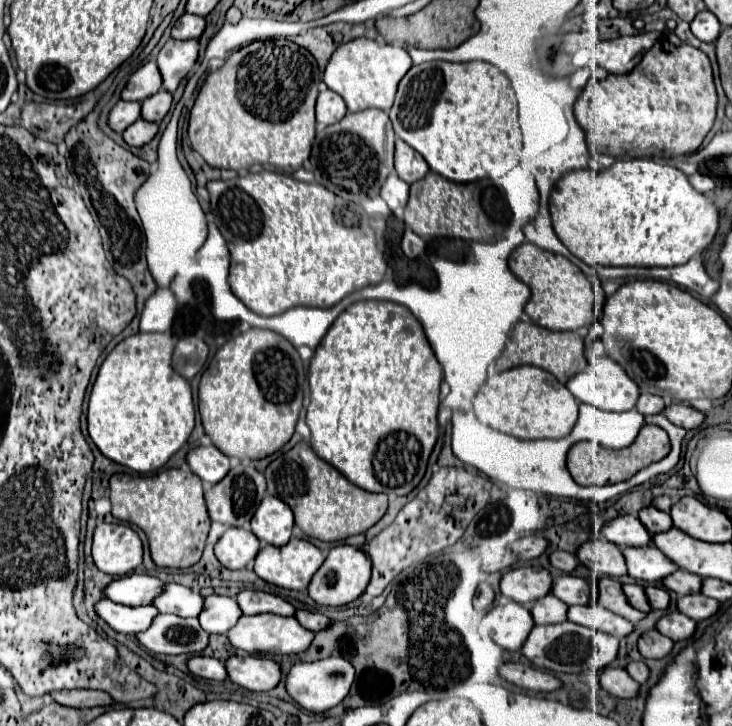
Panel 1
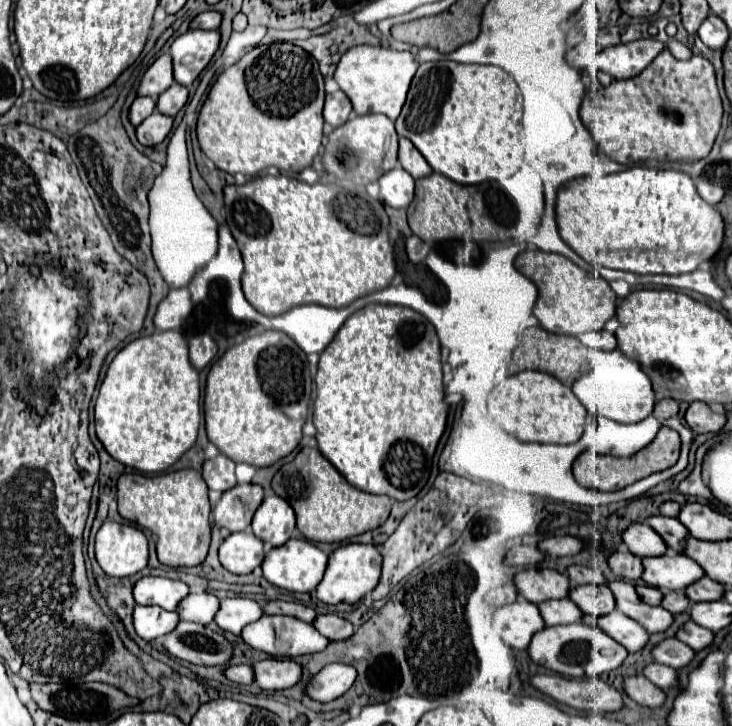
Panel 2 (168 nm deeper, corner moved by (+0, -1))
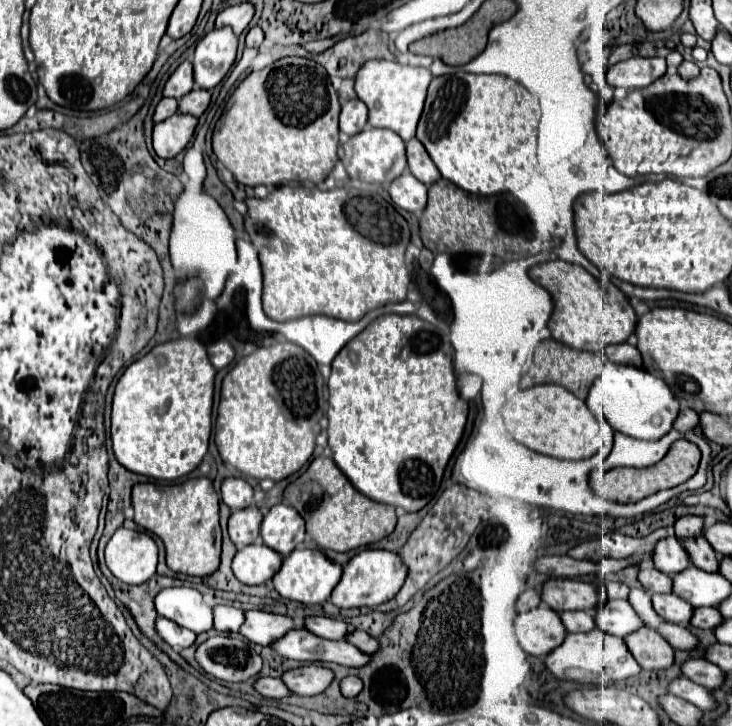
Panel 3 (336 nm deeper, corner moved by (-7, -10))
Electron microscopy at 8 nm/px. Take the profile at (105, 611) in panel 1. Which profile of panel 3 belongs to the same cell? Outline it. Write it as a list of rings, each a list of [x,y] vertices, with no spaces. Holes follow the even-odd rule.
[[[159,616],[155,620],[155,630],[157,634],[173,648],[173,650],[181,650],[181,648],[187,648],[195,642],[195,632],[187,630],[187,628],[181,628],[179,624]]]

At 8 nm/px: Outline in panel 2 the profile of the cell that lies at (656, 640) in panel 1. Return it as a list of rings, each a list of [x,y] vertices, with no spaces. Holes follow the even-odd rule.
[[[664,639],[660,645],[656,645],[652,649],[652,655],[658,663],[664,663],[674,669],[682,669],[694,659],[696,653],[694,653],[694,649],[690,649],[686,643],[678,641],[678,639]]]

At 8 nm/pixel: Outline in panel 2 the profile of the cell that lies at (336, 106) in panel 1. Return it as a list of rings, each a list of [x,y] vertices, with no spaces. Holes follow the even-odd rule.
[[[336,91],[326,95],[326,105],[324,105],[324,119],[326,123],[340,127],[348,121],[348,117],[352,115],[352,105],[346,97],[344,91]]]

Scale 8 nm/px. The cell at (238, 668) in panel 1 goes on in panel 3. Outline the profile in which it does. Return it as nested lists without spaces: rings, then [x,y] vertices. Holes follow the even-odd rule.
[[[309,664],[309,666],[283,672],[281,680],[293,694],[315,696],[315,694],[321,694],[331,684],[333,672],[329,668]]]

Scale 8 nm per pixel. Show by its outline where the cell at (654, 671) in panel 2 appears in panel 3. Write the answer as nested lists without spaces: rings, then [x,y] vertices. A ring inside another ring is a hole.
[[[679,676],[679,678],[671,680],[671,684],[667,686],[667,690],[669,690],[669,694],[675,694],[675,696],[679,696],[679,698],[691,702],[691,704],[695,704],[701,710],[711,710],[715,706],[715,700],[707,692],[707,688],[691,682],[689,678]]]

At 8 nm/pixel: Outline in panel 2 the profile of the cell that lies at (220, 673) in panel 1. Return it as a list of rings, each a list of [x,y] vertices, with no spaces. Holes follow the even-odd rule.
[[[236,665],[236,667],[228,667],[226,669],[226,677],[234,683],[244,683],[244,685],[252,685],[254,683],[254,673],[252,673],[252,665]]]

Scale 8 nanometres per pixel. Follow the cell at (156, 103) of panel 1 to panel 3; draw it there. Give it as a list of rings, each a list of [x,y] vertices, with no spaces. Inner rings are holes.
[[[195,88],[195,90],[191,90],[189,94],[185,94],[185,96],[179,100],[179,112],[181,112],[181,114],[191,114],[191,116],[199,118],[199,116],[205,112],[205,108],[207,108],[209,98],[211,98],[211,94],[209,94],[207,90]]]

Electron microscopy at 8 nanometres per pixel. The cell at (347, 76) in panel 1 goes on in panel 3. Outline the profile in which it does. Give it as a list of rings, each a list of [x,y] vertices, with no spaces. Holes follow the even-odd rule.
[[[367,60],[355,76],[355,94],[369,108],[369,126],[389,128],[397,132],[405,142],[415,136],[415,126],[423,110],[431,72],[419,66],[405,66],[389,60]]]

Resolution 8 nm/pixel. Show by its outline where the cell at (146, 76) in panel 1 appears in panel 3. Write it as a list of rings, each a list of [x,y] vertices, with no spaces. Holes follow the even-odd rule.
[[[185,60],[177,66],[177,70],[169,76],[169,80],[165,82],[165,88],[163,88],[163,96],[167,98],[181,98],[185,96],[187,92],[191,92],[193,88],[193,70],[191,70],[191,62]]]

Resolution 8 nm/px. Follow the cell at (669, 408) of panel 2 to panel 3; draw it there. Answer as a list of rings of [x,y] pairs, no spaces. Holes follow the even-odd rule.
[[[685,408],[685,410],[679,410],[679,416],[673,422],[673,428],[683,434],[687,430],[693,430],[697,426],[697,422],[699,422],[699,414],[695,410],[691,410],[691,408]]]

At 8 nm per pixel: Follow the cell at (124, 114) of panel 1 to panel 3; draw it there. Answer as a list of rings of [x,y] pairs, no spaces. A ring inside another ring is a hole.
[[[163,98],[153,114],[153,122],[163,122],[165,118],[173,116],[177,112],[177,100],[175,98]]]

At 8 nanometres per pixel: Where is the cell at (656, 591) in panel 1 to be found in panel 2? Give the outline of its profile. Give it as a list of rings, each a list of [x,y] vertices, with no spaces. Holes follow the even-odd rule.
[[[676,591],[676,593],[666,593],[662,599],[662,607],[668,609],[672,615],[676,613],[684,613],[690,607],[690,599],[686,597],[684,591]]]

